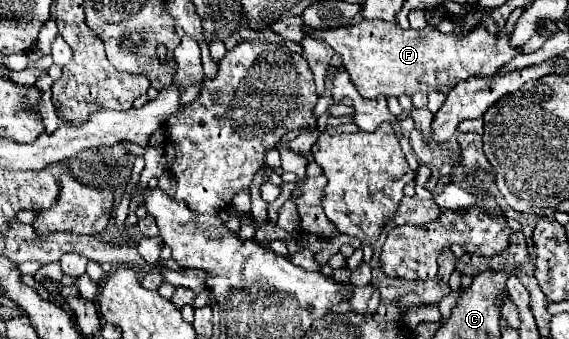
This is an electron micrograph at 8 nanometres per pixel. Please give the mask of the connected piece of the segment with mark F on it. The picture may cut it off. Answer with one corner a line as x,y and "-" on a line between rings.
363,20
355,26
351,24
325,32
305,28
305,32
323,38
323,42
343,58
343,68
349,72
355,88
369,100
377,96
413,96
415,92
447,94
461,80
473,76
473,72
491,76
511,58
521,54
521,48
511,46
511,36
489,34
483,26
475,26
469,34
443,34
429,24
421,30
403,30
397,24
385,24
383,20

